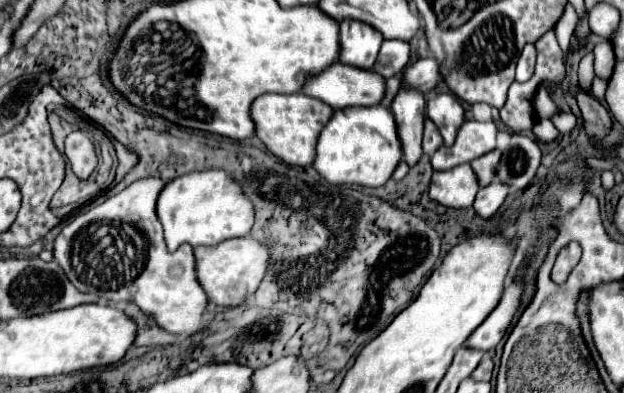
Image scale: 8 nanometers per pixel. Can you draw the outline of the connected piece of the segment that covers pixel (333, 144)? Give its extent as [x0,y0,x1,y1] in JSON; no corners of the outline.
[313,105,401,187]

